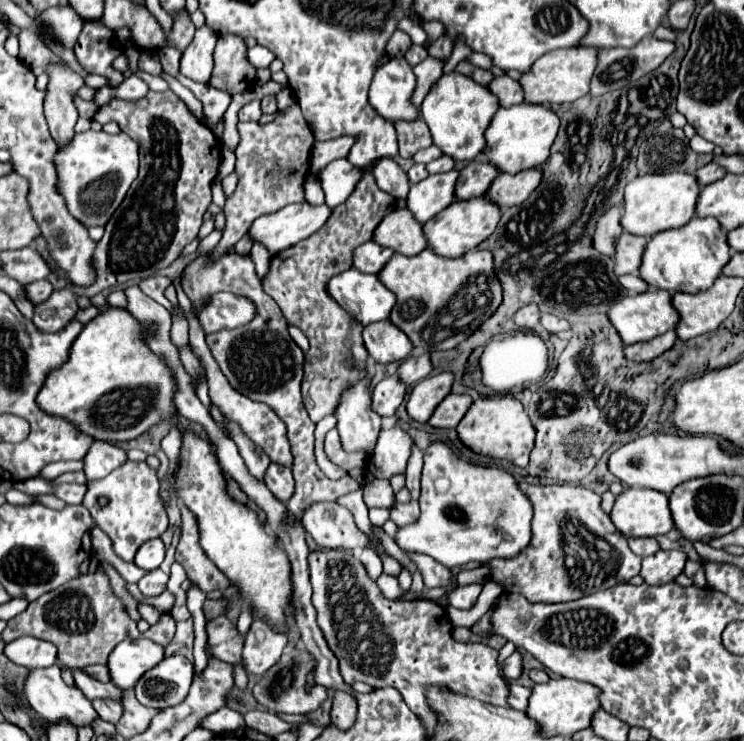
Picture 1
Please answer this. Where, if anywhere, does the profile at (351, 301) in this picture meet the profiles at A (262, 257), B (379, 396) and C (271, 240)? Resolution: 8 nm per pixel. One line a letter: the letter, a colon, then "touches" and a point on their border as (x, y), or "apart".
A: apart
B: apart
C: apart

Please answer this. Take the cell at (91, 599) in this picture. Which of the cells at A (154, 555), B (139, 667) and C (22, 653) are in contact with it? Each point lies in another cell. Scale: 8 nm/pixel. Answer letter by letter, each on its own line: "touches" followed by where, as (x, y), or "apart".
A: apart
B: touches (133, 639)
C: touches (38, 639)

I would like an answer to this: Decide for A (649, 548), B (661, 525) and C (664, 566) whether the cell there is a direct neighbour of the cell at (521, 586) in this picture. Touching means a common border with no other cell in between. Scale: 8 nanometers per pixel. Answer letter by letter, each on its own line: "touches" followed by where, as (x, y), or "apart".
A: touches (632, 550)
B: touches (616, 527)
C: touches (640, 565)

